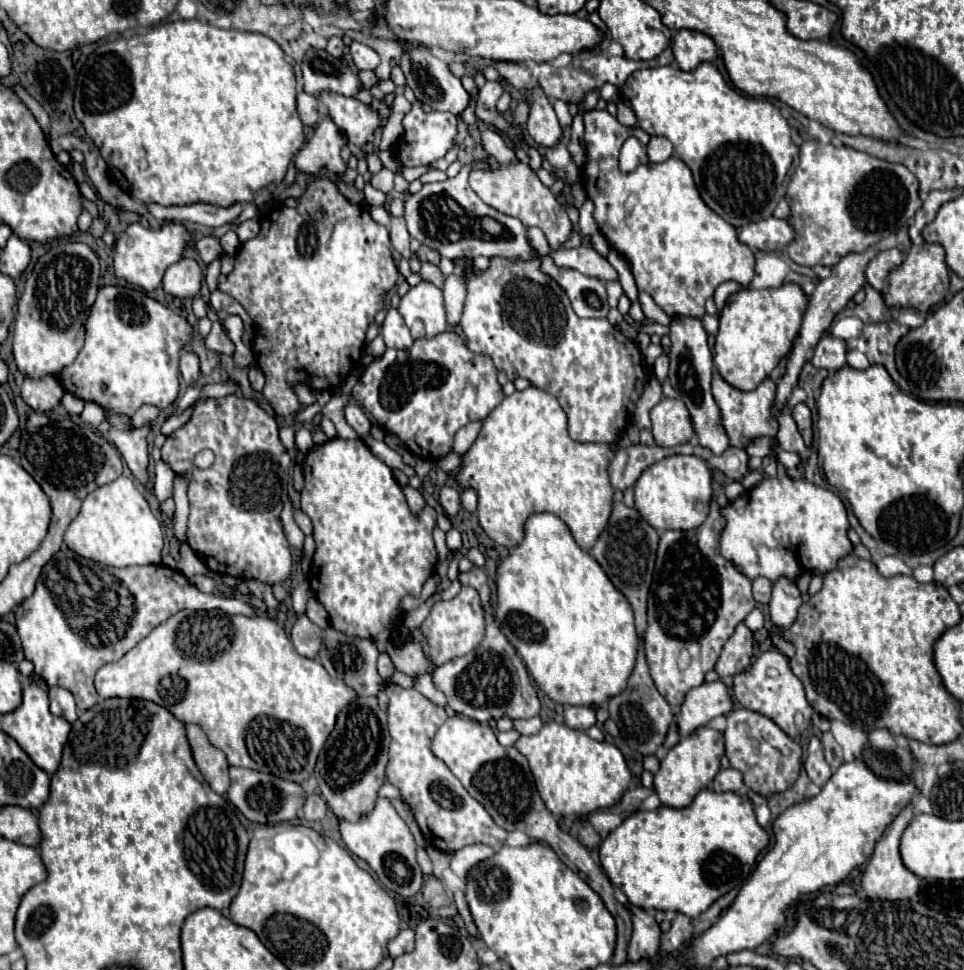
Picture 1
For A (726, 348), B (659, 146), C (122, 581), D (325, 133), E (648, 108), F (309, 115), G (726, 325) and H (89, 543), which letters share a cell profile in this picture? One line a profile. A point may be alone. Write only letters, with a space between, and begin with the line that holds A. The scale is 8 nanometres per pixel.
A G
B
C
D
E
F
H

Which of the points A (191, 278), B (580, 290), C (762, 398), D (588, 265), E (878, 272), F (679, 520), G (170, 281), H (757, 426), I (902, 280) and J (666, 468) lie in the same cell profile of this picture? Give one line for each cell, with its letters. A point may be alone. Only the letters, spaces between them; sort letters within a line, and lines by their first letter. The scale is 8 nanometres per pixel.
A G
B
C H
D
E
F J
I

